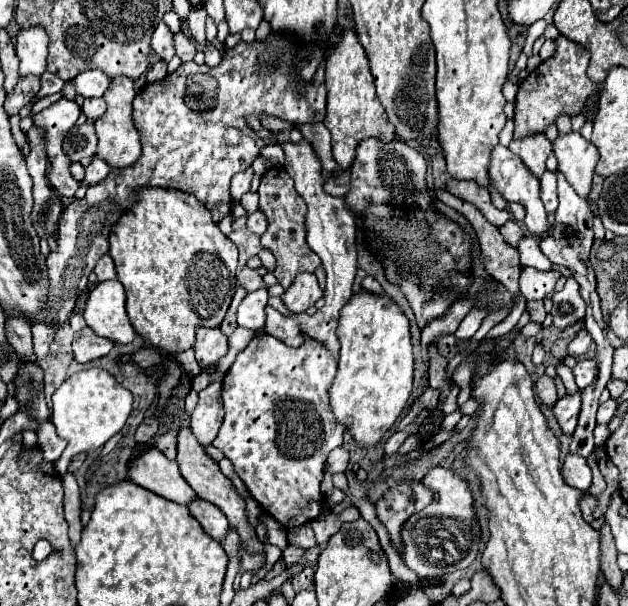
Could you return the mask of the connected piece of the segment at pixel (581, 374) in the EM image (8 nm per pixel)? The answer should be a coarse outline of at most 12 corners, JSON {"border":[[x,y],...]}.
{"border":[[580,359],[572,369],[576,385],[588,387],[598,375],[596,359]]}

